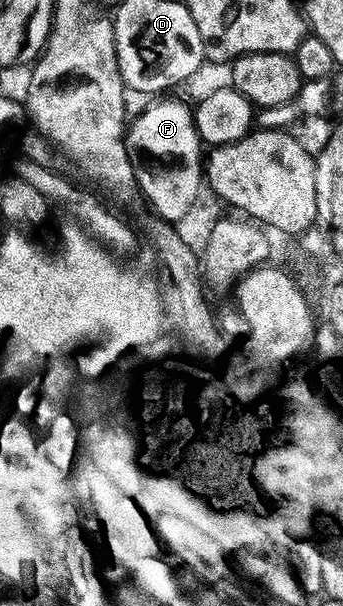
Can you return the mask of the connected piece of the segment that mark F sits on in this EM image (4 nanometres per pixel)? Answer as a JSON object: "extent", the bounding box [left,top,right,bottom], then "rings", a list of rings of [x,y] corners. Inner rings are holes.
{"extent":[127,99,204,223],"rings":[[[165,99],[149,106],[133,123],[127,131],[128,144],[136,151],[143,153],[143,165],[136,168],[138,190],[151,201],[156,210],[156,216],[172,223],[180,223],[192,209],[202,187],[204,180],[204,154],[203,142],[197,131],[194,112],[183,102],[175,99]]]}

